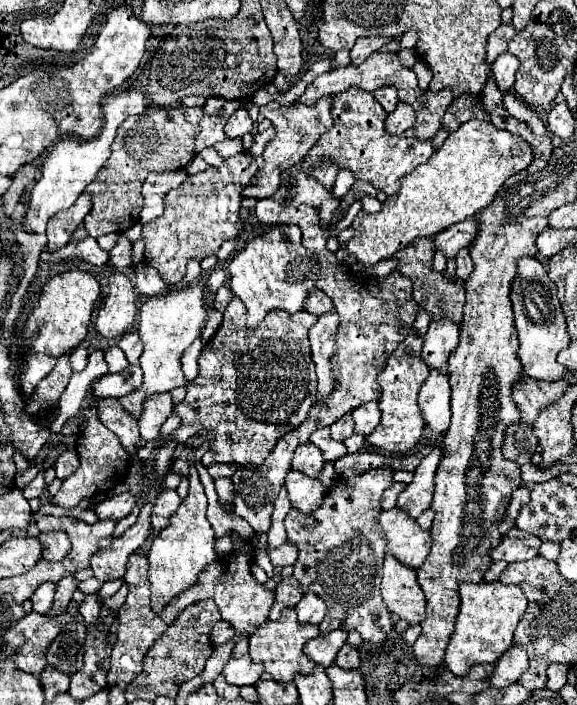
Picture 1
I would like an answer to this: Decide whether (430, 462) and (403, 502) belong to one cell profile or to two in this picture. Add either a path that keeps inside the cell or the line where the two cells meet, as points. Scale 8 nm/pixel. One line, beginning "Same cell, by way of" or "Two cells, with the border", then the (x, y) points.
Same cell, by way of (411, 492)

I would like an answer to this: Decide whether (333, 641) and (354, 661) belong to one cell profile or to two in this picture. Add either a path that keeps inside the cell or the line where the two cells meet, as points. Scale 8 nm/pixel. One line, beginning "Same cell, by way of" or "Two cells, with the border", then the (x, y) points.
Two cells, with the border (334, 664), (334, 660), (336, 659), (336, 656), (338, 655), (340, 648), (342, 648), (344, 644), (347, 644)

